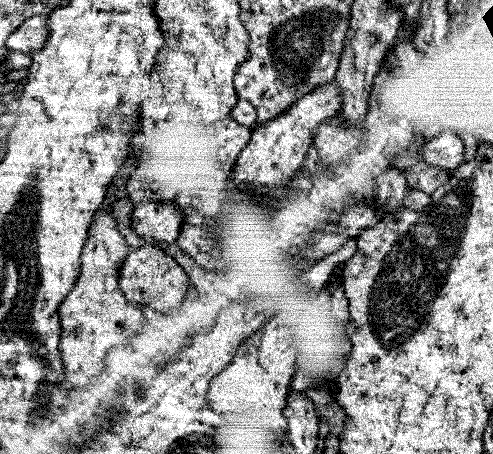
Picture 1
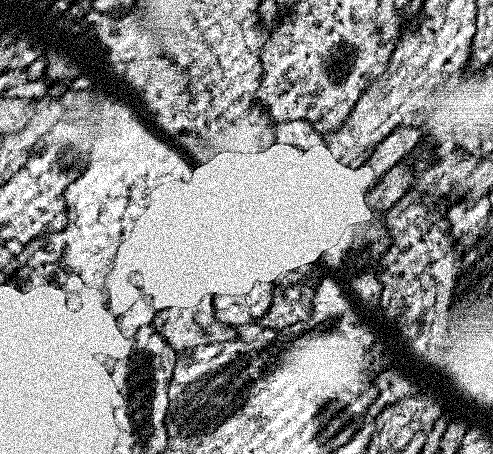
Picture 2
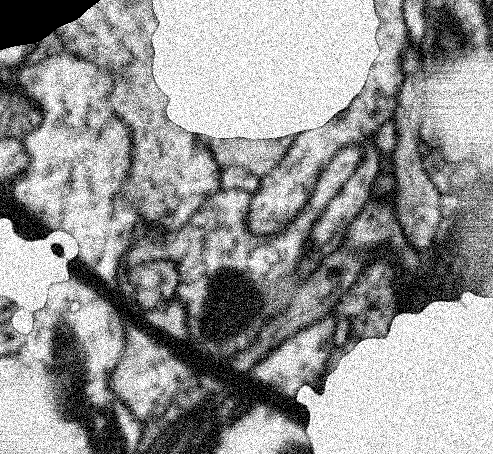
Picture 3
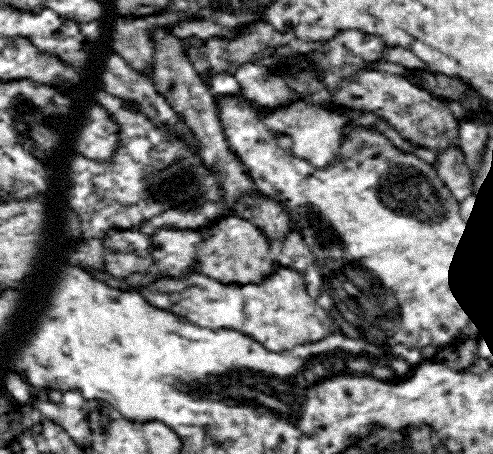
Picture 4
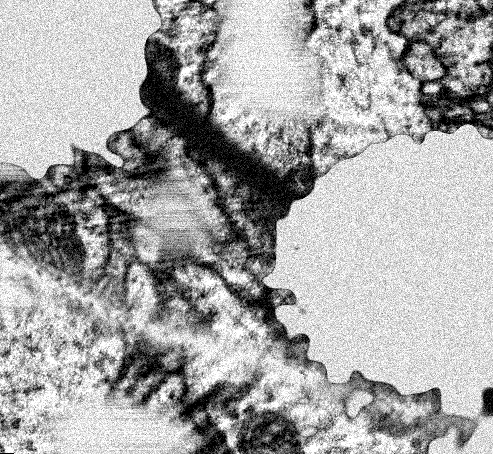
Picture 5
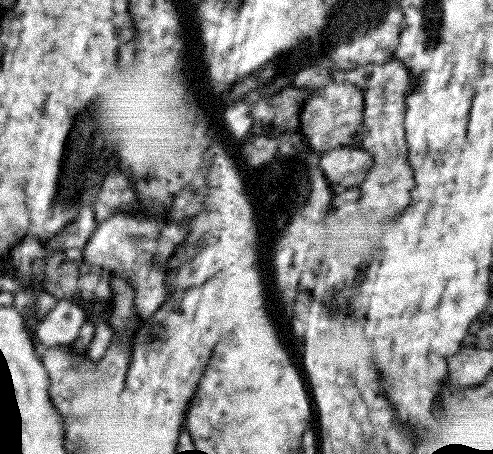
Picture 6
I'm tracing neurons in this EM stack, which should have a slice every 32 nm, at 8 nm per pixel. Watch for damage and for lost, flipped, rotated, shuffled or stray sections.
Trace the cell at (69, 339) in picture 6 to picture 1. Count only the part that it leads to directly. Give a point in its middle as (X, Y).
(446, 152)

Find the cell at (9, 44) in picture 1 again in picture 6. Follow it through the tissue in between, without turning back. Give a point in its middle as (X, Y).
(471, 365)

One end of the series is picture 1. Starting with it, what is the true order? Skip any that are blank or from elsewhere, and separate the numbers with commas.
1, 5, 4, 3, 2, 6

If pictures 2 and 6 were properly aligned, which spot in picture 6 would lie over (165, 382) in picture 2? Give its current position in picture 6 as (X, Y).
(407, 27)

